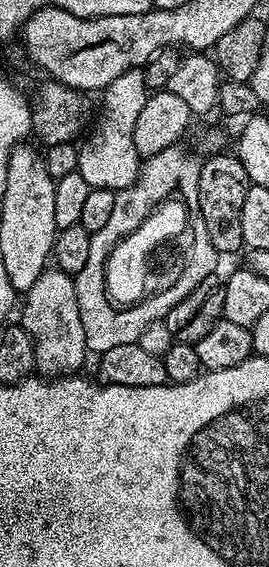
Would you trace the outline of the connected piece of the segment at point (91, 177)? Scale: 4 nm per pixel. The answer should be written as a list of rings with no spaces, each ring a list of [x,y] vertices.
[[[141,69],[131,70],[118,76],[112,84],[101,91],[102,104],[98,116],[94,118],[89,132],[83,137],[78,148],[77,173],[92,188],[120,190],[120,174],[132,174],[137,178],[142,159],[134,146],[134,123],[145,107],[149,89]]]

